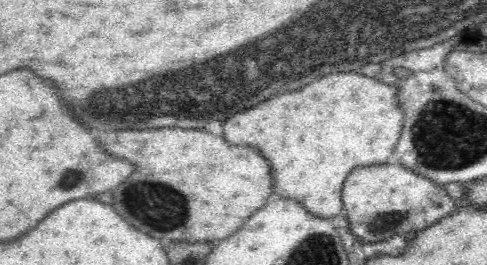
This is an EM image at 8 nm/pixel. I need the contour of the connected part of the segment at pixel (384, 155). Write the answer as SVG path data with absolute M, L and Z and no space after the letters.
M352 71L326 75L326 77L322 77L322 79L314 81L314 83L308 83L306 87L302 87L302 89L298 89L298 91L274 95L274 97L270 97L268 101L258 103L256 107L250 107L250 109L246 109L246 111L236 113L234 117L230 117L230 119L224 123L223 135L228 139L228 143L232 143L232 145L252 145L252 147L258 147L258 149L262 151L262 155L264 155L264 157L270 161L270 165L272 165L274 187L276 187L278 191L286 193L284 197L292 197L292 199L296 199L296 201L302 203L303 207L310 212L310 214L314 214L314 216L320 218L330 219L335 215L344 213L342 200L343 183L355 167L386 164L395 160L396 143L398 143L398 139L400 139L401 132L403 131L402 127L405 117L404 111L401 109L399 101L397 101L399 97L398 91L399 89L397 89L395 85L383 83L377 76L366 77L366 75L362 75L362 73Z

